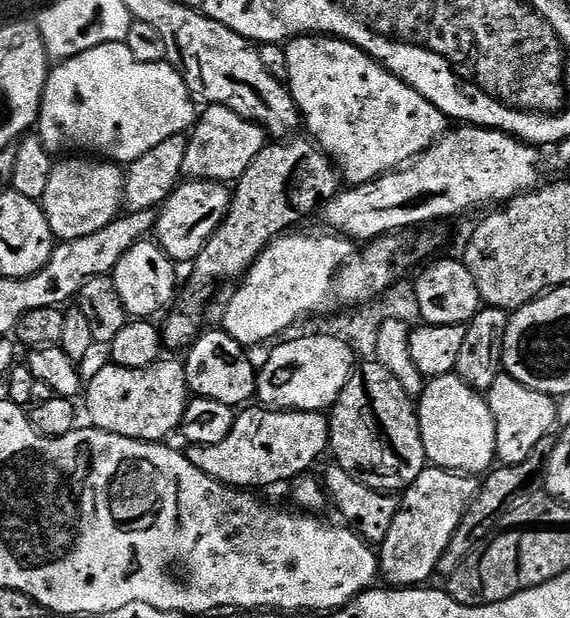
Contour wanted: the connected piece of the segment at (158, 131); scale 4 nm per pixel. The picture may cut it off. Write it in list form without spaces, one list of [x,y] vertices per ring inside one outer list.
[[[112,42],[56,63],[50,69],[41,101],[39,137],[51,152],[58,152],[64,146],[78,146],[81,149],[78,151],[90,150],[90,155],[112,163],[128,164],[151,152],[155,144],[163,144],[163,140],[176,134],[185,134],[195,122],[193,105],[195,99],[187,84],[168,61],[159,64],[137,62],[135,56],[131,56],[131,48],[127,48],[124,42]]]

